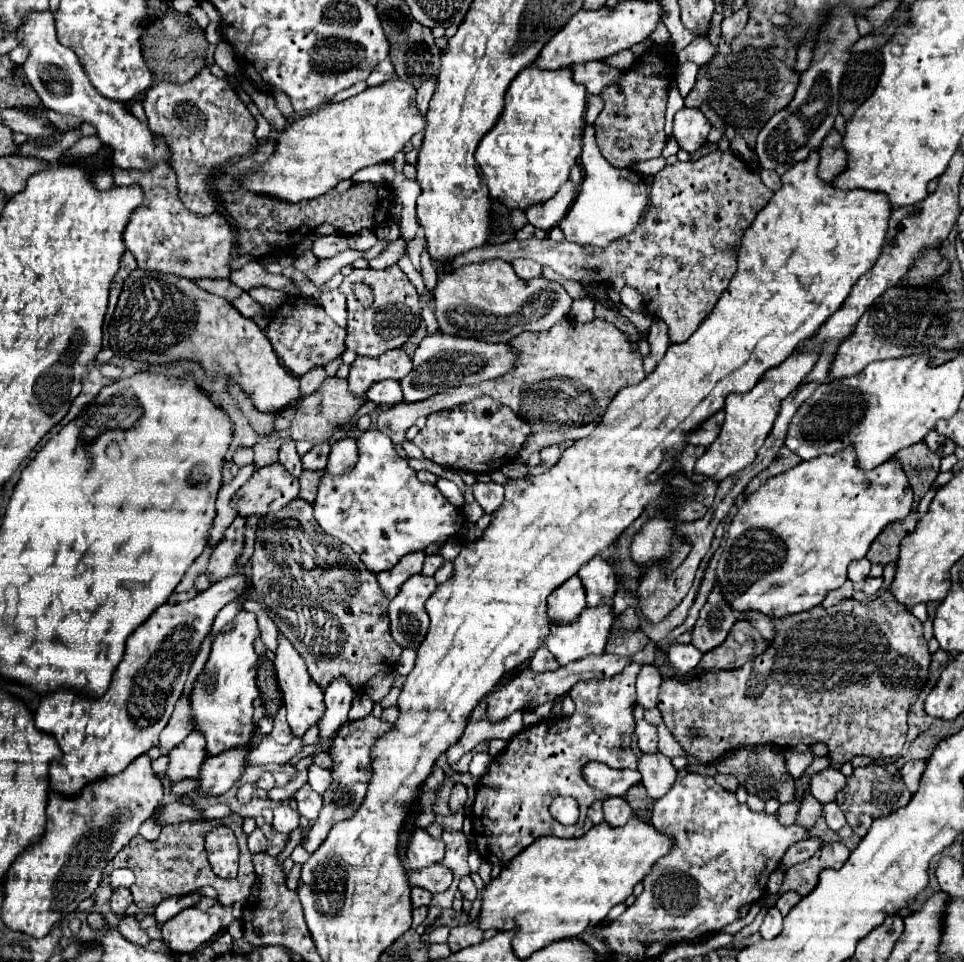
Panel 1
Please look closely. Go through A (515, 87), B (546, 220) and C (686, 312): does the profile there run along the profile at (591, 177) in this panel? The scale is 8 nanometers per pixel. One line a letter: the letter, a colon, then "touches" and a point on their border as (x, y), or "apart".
A: touches (582, 142)
B: touches (569, 207)
C: touches (624, 235)

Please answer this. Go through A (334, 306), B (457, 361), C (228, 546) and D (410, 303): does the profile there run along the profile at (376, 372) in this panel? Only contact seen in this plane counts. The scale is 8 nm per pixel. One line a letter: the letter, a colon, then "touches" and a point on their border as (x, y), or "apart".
A: apart
B: touches (411, 368)
C: apart
D: touches (381, 354)

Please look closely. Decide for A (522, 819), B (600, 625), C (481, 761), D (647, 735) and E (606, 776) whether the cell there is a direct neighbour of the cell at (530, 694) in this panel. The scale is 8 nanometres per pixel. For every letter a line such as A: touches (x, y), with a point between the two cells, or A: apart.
A: touches (602, 677)
B: touches (581, 659)
C: apart
D: apart
E: apart

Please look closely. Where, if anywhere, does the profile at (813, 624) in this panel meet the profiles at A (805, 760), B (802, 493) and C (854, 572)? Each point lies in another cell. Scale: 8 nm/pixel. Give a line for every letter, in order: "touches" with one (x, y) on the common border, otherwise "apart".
A: touches (798, 743)
B: touches (796, 613)
C: apart

